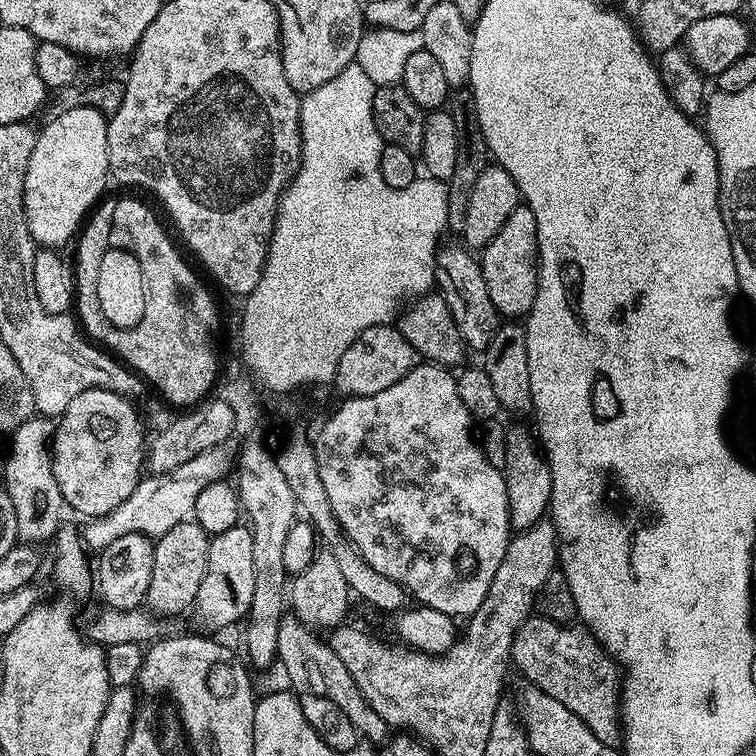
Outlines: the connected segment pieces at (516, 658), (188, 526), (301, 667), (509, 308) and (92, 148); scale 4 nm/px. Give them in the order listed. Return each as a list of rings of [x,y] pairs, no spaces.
[[[533,614],[518,630],[512,647],[511,663],[528,679],[531,687],[550,694],[562,702],[566,710],[578,714],[598,738],[598,742],[619,745],[622,740],[620,723],[620,689],[622,669],[616,659],[600,645],[596,635],[579,623],[559,624]]]
[[[189,518],[166,530],[154,544],[154,570],[148,587],[147,607],[161,618],[178,616],[195,605],[208,565],[209,534]]]
[[[286,612],[281,618],[278,628],[277,659],[289,672],[291,689],[299,695],[321,696],[329,700],[362,735],[368,740],[383,742],[389,739],[388,723],[362,698],[362,690],[358,690],[358,682],[350,678],[350,670],[342,663],[342,658],[332,652],[327,639],[318,640],[316,635],[303,621],[297,619],[295,613]]]
[[[521,202],[506,218],[502,230],[490,238],[490,242],[482,250],[480,269],[486,278],[486,290],[490,294],[490,302],[494,302],[497,312],[504,318],[524,318],[534,306],[534,298],[538,294],[538,282],[540,281],[540,255],[538,254],[538,222],[534,222],[534,210]]]
[[[73,107],[58,113],[44,129],[41,127],[37,131],[34,154],[30,154],[30,166],[26,166],[26,182],[24,183],[26,226],[30,226],[32,239],[36,241],[37,245],[57,250],[63,249],[63,244],[68,239],[71,241],[79,233],[86,217],[97,207],[98,201],[105,195],[105,193],[103,194],[104,183],[110,180],[108,120],[96,109]]]

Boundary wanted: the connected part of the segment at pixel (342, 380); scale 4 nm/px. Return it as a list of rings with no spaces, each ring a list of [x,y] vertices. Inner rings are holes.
[[[392,324],[370,326],[370,330],[362,330],[362,334],[350,346],[350,350],[346,350],[346,354],[342,354],[342,362],[338,362],[334,388],[337,388],[341,392],[339,395],[344,398],[378,394],[378,390],[386,390],[386,386],[394,386],[394,382],[402,379],[410,369],[416,367],[417,363],[417,354],[407,338],[401,334],[399,327]]]

